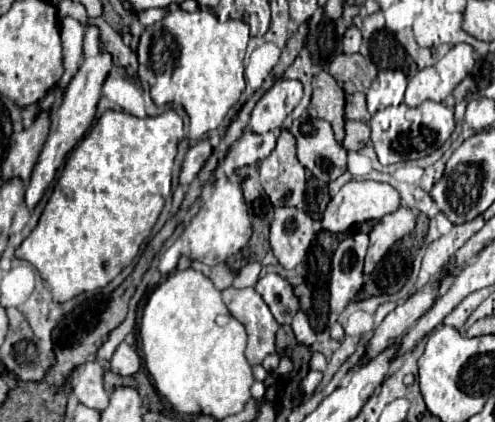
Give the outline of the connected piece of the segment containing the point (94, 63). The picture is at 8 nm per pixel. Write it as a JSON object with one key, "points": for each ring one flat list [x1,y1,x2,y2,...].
{"points":[[96,26,86,28,86,36,84,36,84,64,80,66,80,70,74,74,74,78,70,80,70,84,66,88,62,106,58,108,58,112,52,118,48,140,44,142,44,148,40,152,40,156,38,156,38,162,34,164,34,170,32,170,28,188,26,188,26,208,30,212,38,206,38,202,46,194,48,186,52,184,58,168,64,164,68,152,86,134,86,130,90,128,90,124,94,120,96,104,100,100,100,90,102,90,102,84,104,84,104,80,106,80,106,76,110,72,110,66,112,66,112,56,100,50,100,38,98,38,98,34,100,32,98,32]]}

